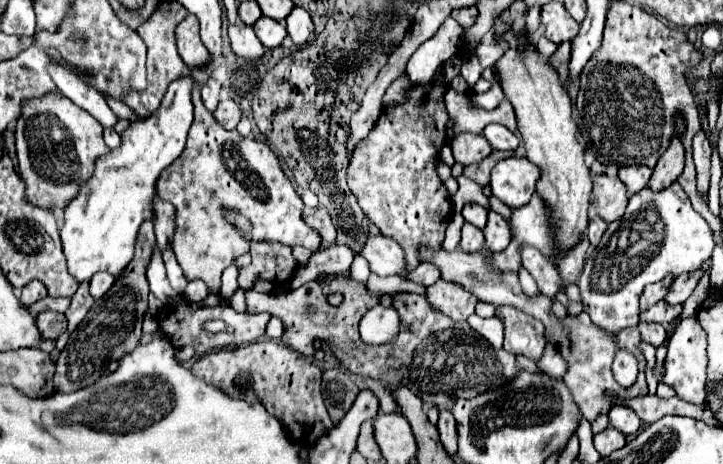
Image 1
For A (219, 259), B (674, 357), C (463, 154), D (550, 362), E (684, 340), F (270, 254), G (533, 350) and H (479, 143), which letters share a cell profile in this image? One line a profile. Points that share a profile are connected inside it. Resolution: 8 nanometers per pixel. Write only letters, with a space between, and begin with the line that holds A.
A
B E
C H
D
F
G

